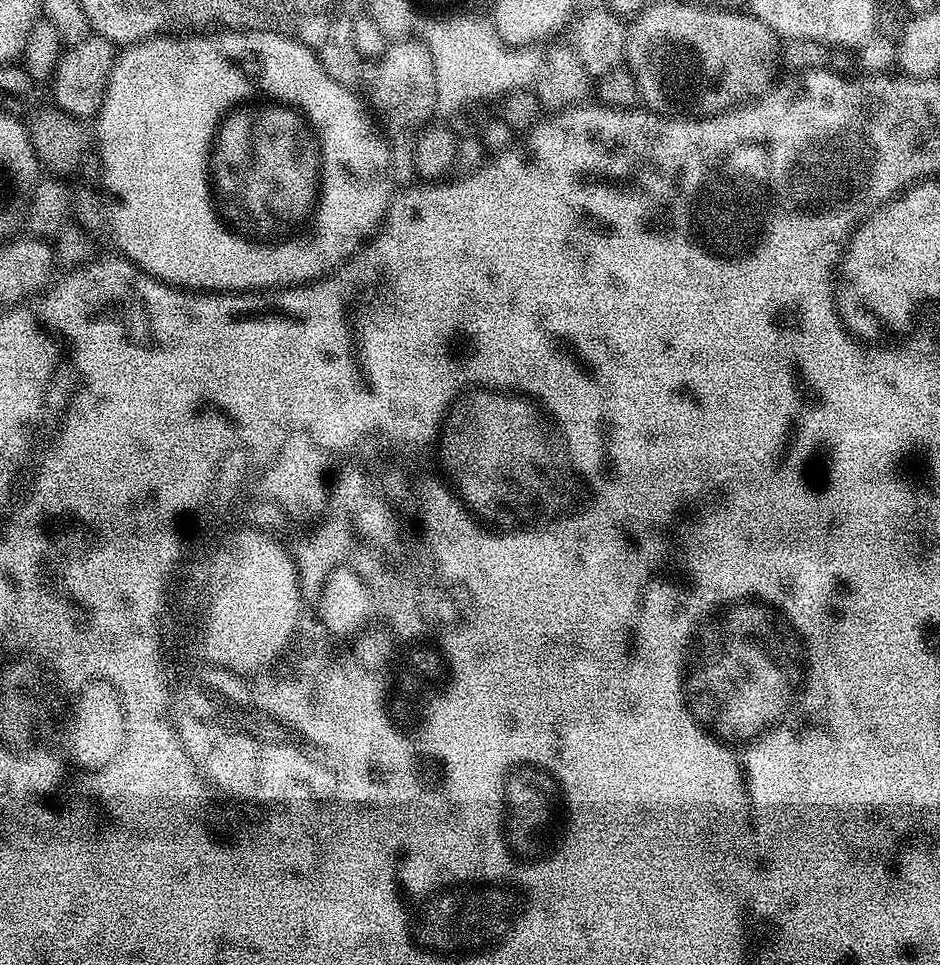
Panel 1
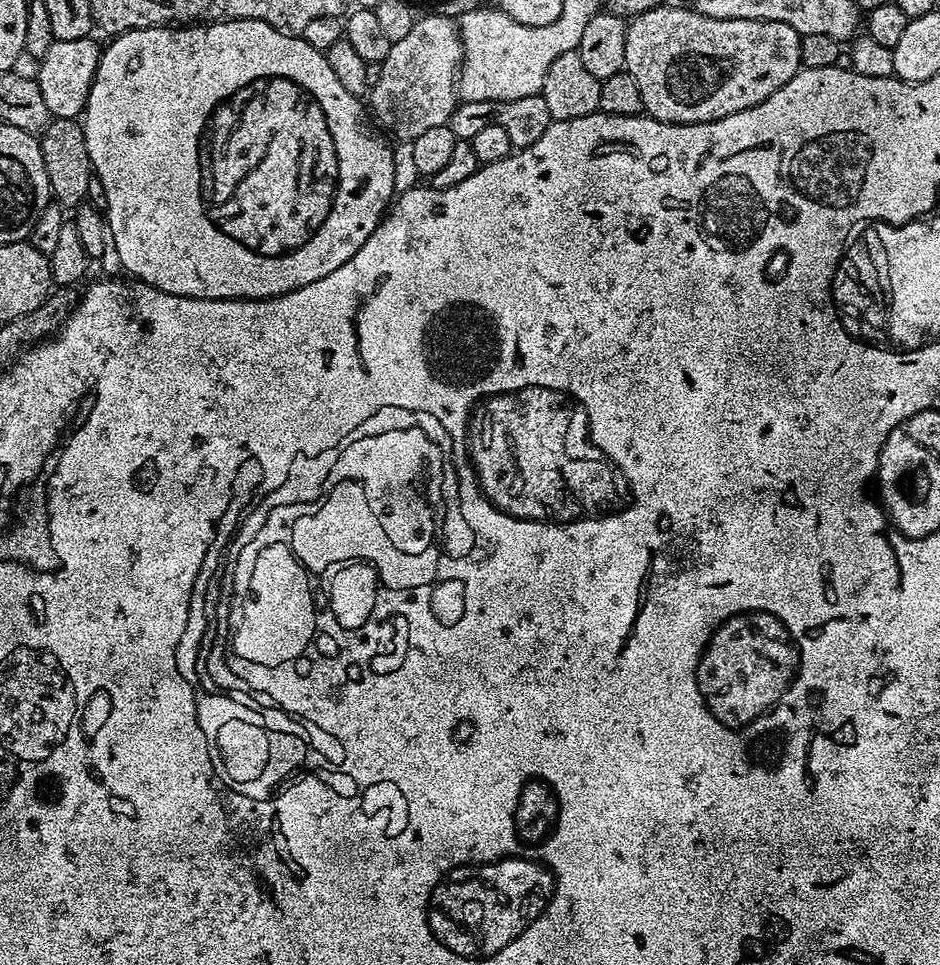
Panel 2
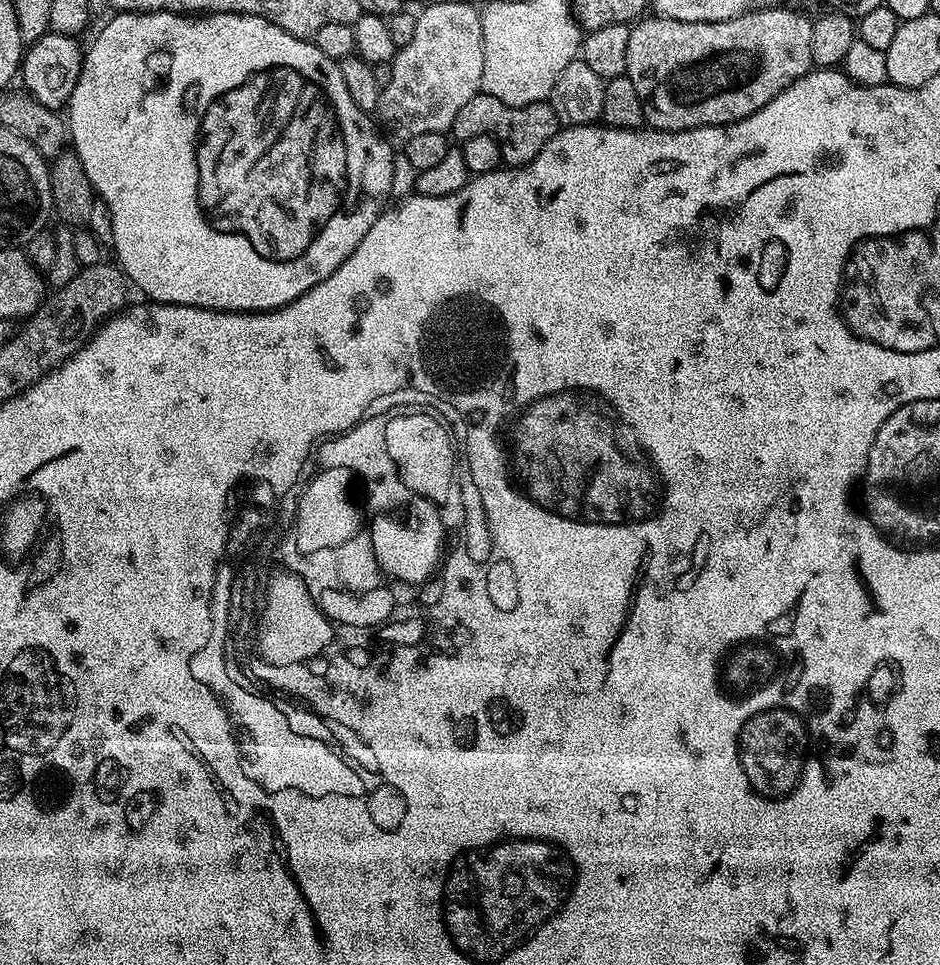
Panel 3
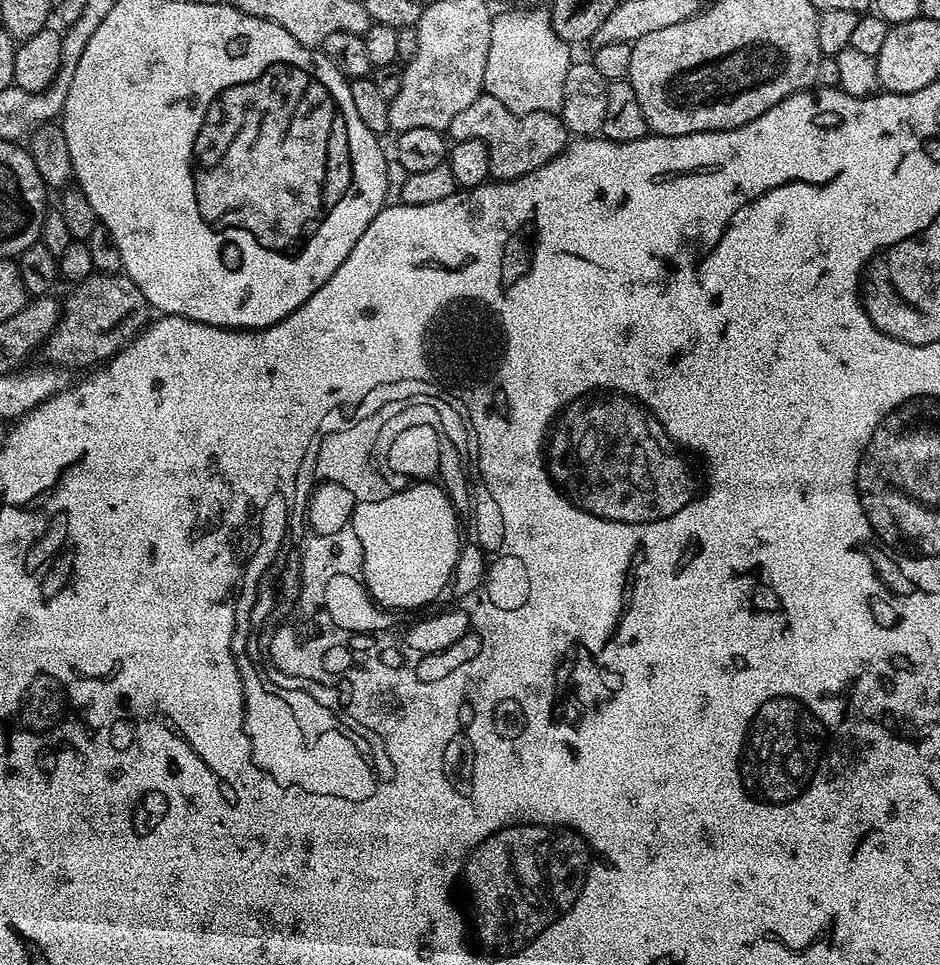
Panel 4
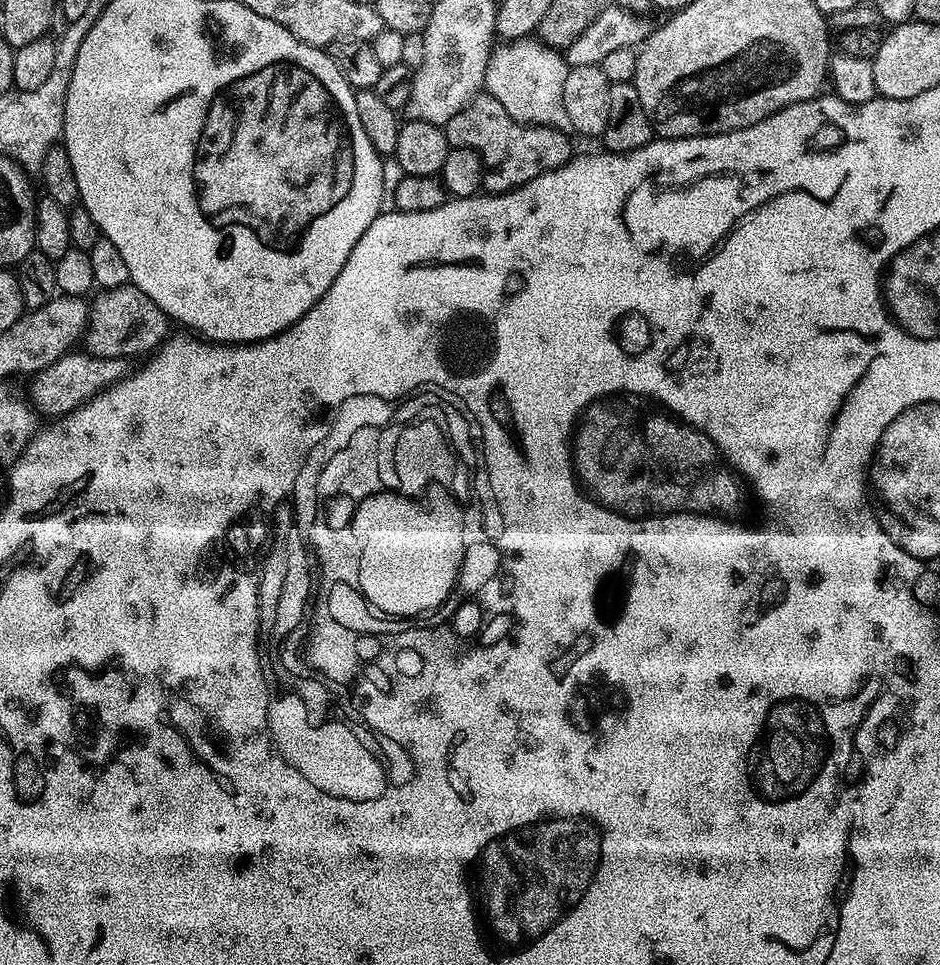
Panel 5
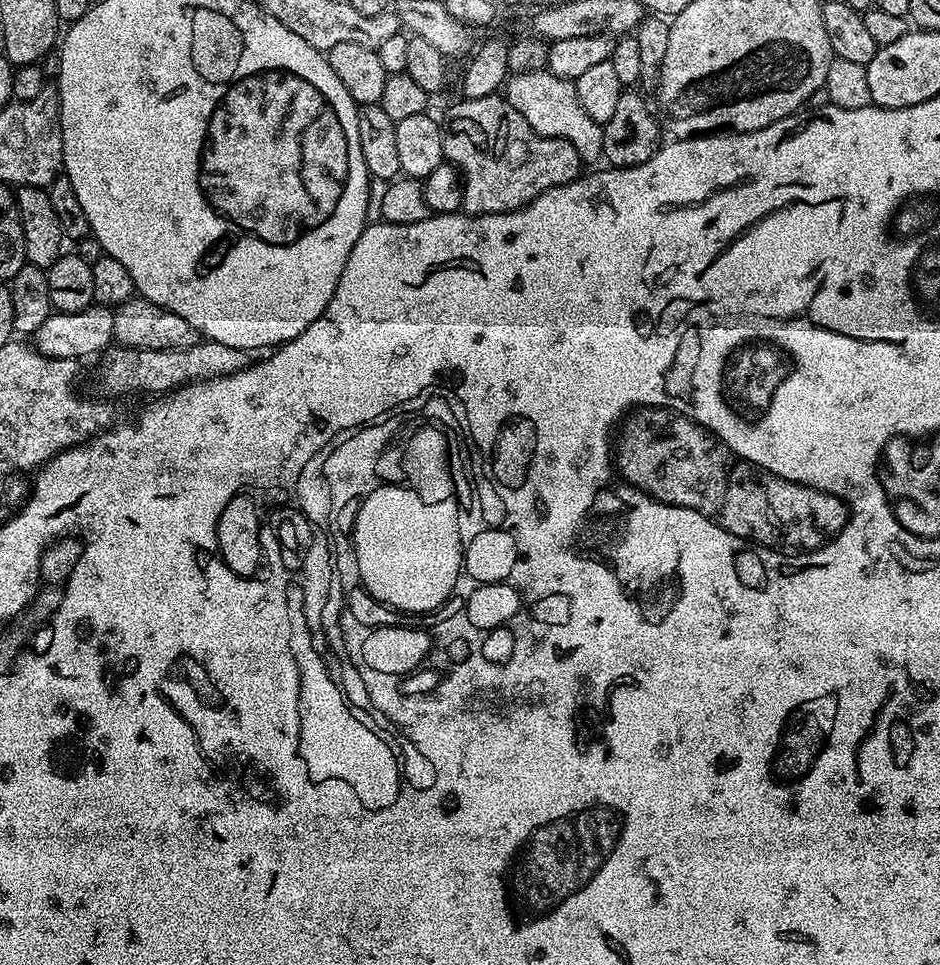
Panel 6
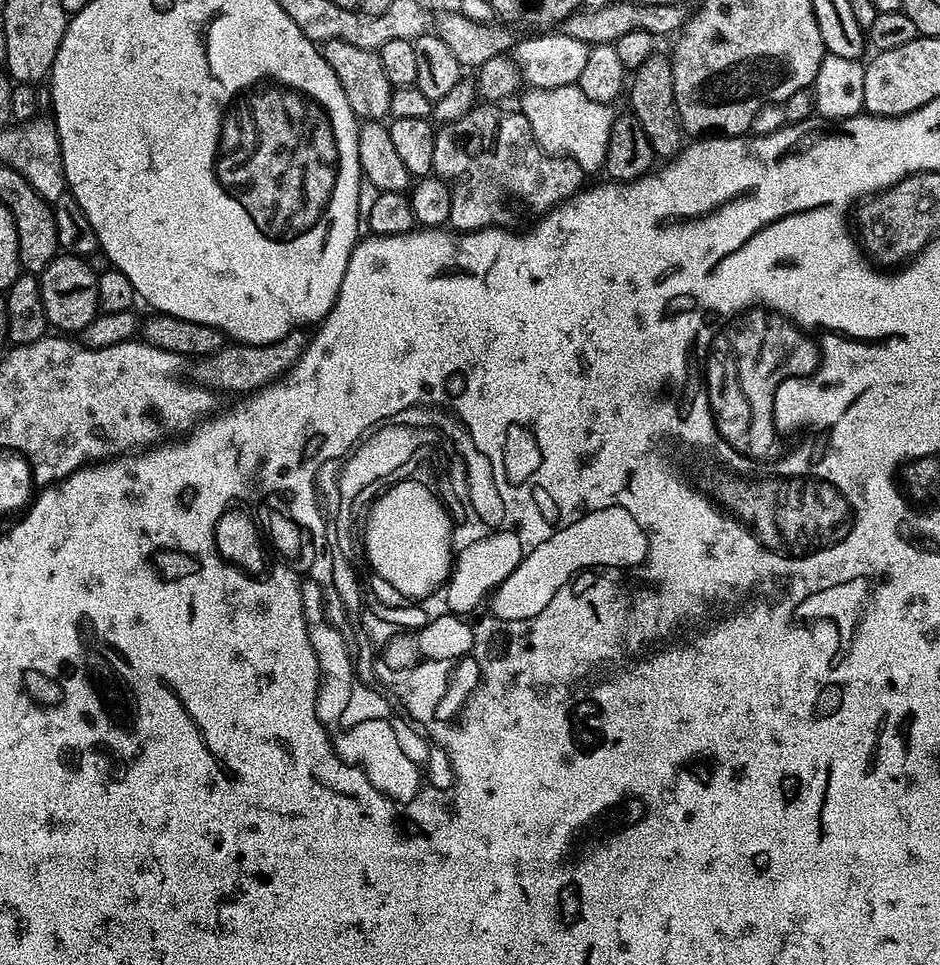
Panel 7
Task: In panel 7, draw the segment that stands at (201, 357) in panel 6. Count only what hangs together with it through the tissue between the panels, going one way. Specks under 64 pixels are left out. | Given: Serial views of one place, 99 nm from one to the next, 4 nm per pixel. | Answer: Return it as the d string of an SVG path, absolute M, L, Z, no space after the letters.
M297 330L286 334L286 338L278 338L278 342L269 344L238 344L229 343L221 352L206 356L195 361L199 383L205 388L215 390L217 393L240 392L251 394L272 384L275 380L285 376L296 365L298 358L304 352L306 336L303 331Z

